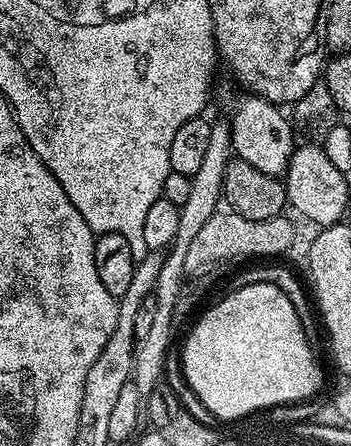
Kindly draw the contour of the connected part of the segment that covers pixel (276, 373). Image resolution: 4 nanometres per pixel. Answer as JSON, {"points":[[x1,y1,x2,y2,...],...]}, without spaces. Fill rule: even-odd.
{"points":[[248,281,232,294,227,294,216,306,211,306,191,330,187,343,182,343,183,375,197,392,201,404,219,419,226,415,240,414,252,407,285,406,302,403,319,386,319,362,311,351,312,339,308,338,289,296,273,284]]}

